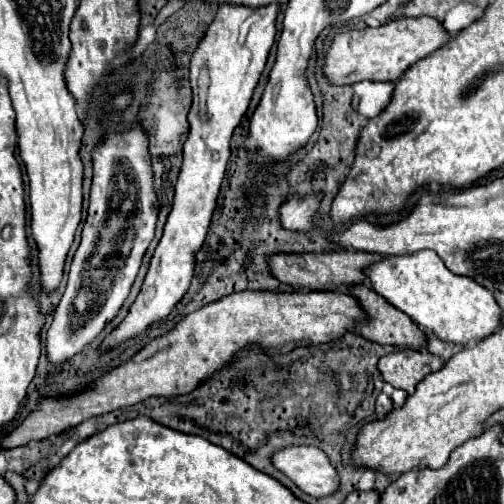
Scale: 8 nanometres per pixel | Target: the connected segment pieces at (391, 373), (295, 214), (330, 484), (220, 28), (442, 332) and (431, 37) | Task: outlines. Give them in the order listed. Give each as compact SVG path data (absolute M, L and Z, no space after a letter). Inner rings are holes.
M395 350L383 356L377 364L385 382L395 388L403 388L407 394L415 392L415 386L431 372L443 366L441 358L423 350Z
M291 196L281 206L281 224L287 230L309 230L311 222L317 214L317 204L321 196Z
M291 446L275 452L275 468L287 474L303 492L321 498L339 490L339 474L327 454L315 446Z
M223 4L199 48L195 50L189 76L193 88L193 106L189 112L191 132L183 146L183 166L175 184L175 200L165 222L163 238L149 262L141 292L129 308L125 320L103 340L99 354L143 334L151 324L167 318L175 304L189 290L195 274L195 256L205 242L211 216L217 206L219 186L223 182L231 154L229 146L233 130L241 122L251 102L269 50L275 42L277 10L279 8L243 8Z
M421 250L407 256L385 256L381 262L369 268L367 278L377 294L443 342L471 346L491 336L503 324L503 310L493 292L467 276L457 276L447 270L443 260L439 260L439 256L435 256L431 250Z
M431 16L399 18L379 28L347 30L333 38L333 44L325 58L325 74L333 84L339 84L339 86L355 84L363 80L397 82L411 64L435 52L449 38L451 34L445 30L445 26Z

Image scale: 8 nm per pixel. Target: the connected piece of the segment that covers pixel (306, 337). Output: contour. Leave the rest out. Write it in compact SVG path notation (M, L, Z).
M243 290L243 292L229 294L229 296L225 296L217 302L207 304L207 306L199 308L197 312L191 312L189 316L185 316L171 332L151 340L131 360L123 362L121 366L117 366L115 370L111 370L109 374L105 374L103 378L93 382L81 394L71 396L71 398L45 398L45 400L41 400L37 404L37 408L25 418L25 422L1 440L1 446L15 448L15 446L29 444L31 440L45 440L49 436L57 436L63 430L81 424L83 420L89 420L93 416L99 416L99 414L123 408L123 406L137 404L137 402L141 402L149 396L187 394L193 388L197 388L205 378L209 378L215 370L229 364L233 354L237 350L241 350L243 346L251 344L251 342L259 342L265 350L269 350L269 354L285 354L285 352L293 350L297 346L325 344L325 342L341 338L345 332L355 332L355 326L361 324L363 318L367 318L367 316L363 314L363 308L361 308L359 300L355 296L351 296L349 292L303 292L303 290L297 290L293 294L289 294L289 292L277 294L277 292Z

